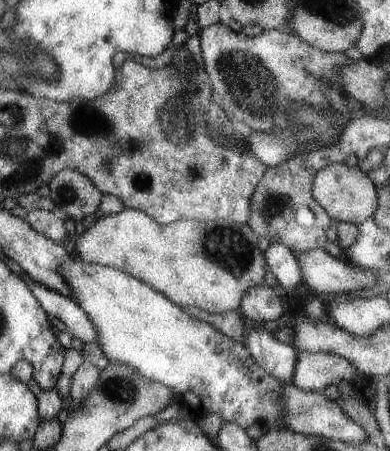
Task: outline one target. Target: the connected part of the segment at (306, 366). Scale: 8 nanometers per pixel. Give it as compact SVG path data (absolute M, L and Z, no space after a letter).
M298 350L293 384L302 391L324 392L328 386L348 381L353 384L365 375L346 358L333 353L312 353Z

